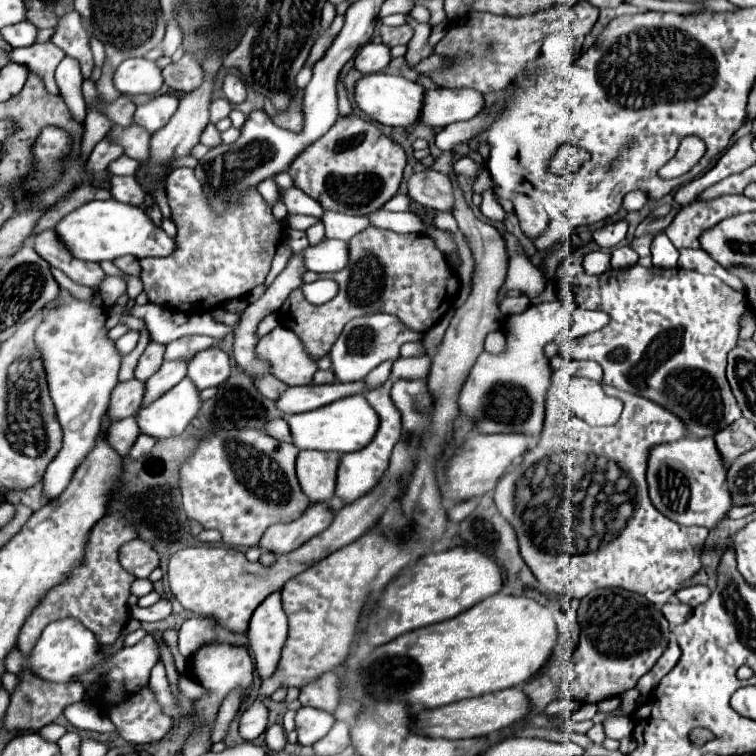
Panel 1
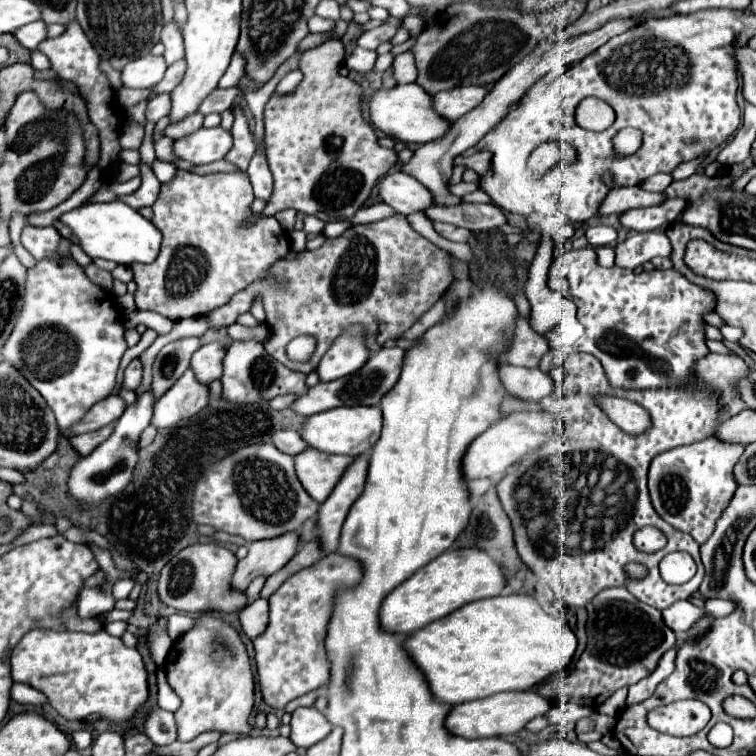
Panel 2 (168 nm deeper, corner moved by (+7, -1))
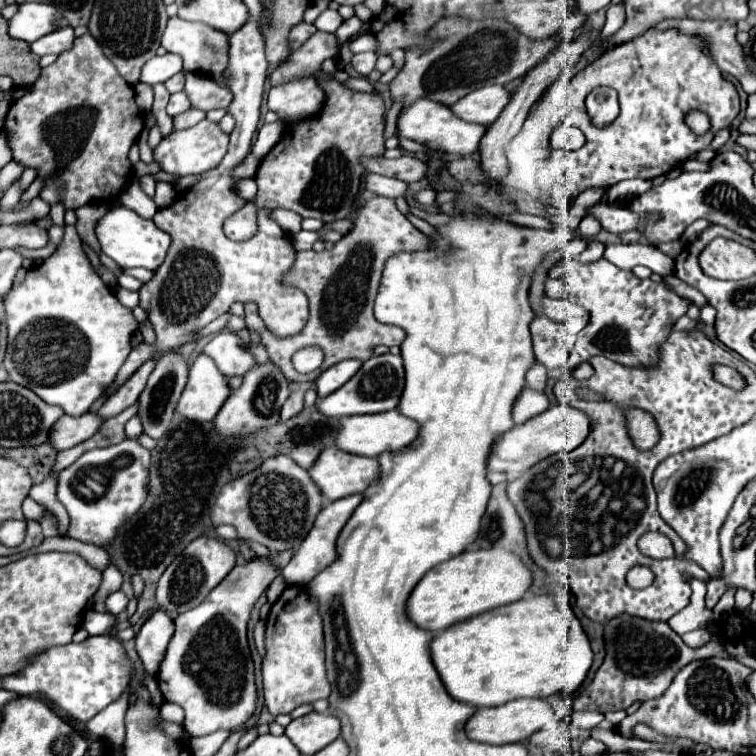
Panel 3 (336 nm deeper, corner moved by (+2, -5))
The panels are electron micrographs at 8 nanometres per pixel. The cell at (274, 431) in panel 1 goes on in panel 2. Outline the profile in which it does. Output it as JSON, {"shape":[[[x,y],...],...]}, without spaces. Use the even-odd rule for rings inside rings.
{"shape":[[[279,430],[279,432],[275,432],[275,434],[273,434],[273,444],[275,444],[281,452],[285,452],[285,454],[289,454],[289,456],[297,456],[299,452],[303,452],[303,450],[309,448],[307,442],[303,442],[301,434],[295,432],[295,430]]]}

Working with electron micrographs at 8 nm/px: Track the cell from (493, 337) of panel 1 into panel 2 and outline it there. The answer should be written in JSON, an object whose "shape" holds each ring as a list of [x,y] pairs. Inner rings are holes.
{"shape":[[[503,360],[501,366],[501,382],[505,392],[523,402],[537,404],[541,398],[549,396],[555,390],[553,378],[539,368],[515,368]]]}

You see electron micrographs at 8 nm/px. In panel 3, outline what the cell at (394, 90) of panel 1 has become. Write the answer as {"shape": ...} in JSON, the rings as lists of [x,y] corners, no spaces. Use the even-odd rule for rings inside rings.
{"shape":[[[420,98],[420,100],[408,104],[400,112],[396,128],[398,128],[402,138],[426,144],[428,148],[440,150],[446,154],[472,154],[472,152],[476,152],[478,142],[480,142],[482,134],[486,132],[486,126],[464,122],[464,120],[456,118],[448,106],[434,102],[434,100],[428,100],[428,98]]]}

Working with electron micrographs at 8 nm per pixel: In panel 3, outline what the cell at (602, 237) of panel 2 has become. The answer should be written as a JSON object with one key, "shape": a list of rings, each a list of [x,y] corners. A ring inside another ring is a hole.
{"shape":[[[590,240],[588,248],[578,256],[580,262],[592,262],[592,260],[600,260],[604,254],[604,244],[598,240]]]}

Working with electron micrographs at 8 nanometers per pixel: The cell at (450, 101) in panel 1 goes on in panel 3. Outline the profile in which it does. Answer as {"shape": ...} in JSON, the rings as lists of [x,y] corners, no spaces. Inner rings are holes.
{"shape":[[[482,86],[460,98],[450,110],[466,122],[488,126],[500,116],[508,100],[510,92],[504,86]]]}

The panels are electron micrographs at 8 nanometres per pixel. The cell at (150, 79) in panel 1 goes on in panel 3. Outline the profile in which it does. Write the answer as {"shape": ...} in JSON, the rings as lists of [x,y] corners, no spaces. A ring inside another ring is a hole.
{"shape":[[[164,54],[164,56],[154,56],[152,60],[148,60],[142,66],[142,76],[140,82],[144,84],[162,84],[168,78],[172,78],[174,74],[178,74],[182,70],[182,62],[176,54]]]}

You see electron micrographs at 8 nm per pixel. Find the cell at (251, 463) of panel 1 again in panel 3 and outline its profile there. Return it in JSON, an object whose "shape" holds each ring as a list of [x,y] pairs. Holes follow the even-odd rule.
{"shape":[[[278,454],[264,460],[256,470],[224,484],[212,506],[210,520],[214,526],[232,524],[238,530],[238,538],[260,542],[270,552],[282,552],[302,544],[324,506],[324,496],[316,490],[308,472],[286,454]]]}

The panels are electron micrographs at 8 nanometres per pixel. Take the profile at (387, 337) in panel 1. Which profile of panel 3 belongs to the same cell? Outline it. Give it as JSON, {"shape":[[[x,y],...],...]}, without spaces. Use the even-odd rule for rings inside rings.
{"shape":[[[344,360],[344,362],[328,368],[326,372],[322,372],[320,378],[316,380],[318,396],[328,396],[330,392],[344,386],[360,370],[360,366],[362,366],[360,360]]]}

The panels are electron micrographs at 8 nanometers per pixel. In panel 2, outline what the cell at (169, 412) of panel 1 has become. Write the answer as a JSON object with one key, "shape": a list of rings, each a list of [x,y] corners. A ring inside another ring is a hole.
{"shape":[[[189,368],[169,392],[161,396],[161,400],[153,408],[151,424],[157,428],[175,426],[183,418],[195,416],[209,402],[209,386],[197,382],[193,370]]]}

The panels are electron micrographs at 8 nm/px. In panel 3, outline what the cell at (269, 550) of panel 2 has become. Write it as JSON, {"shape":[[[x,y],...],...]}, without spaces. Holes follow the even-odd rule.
{"shape":[[[268,554],[234,566],[200,606],[174,620],[176,632],[160,664],[158,686],[166,702],[184,708],[184,730],[188,736],[208,736],[216,730],[234,732],[242,728],[256,710],[258,692],[254,684],[254,662],[246,640],[246,624],[260,594],[280,574],[272,558],[274,554]]]}

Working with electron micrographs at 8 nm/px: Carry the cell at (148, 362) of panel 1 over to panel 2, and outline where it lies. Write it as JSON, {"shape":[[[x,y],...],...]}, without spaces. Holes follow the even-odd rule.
{"shape":[[[135,358],[127,370],[125,370],[125,380],[123,380],[123,386],[129,388],[129,390],[135,390],[139,384],[141,384],[141,376],[143,376],[143,368],[141,368],[141,360]]]}

